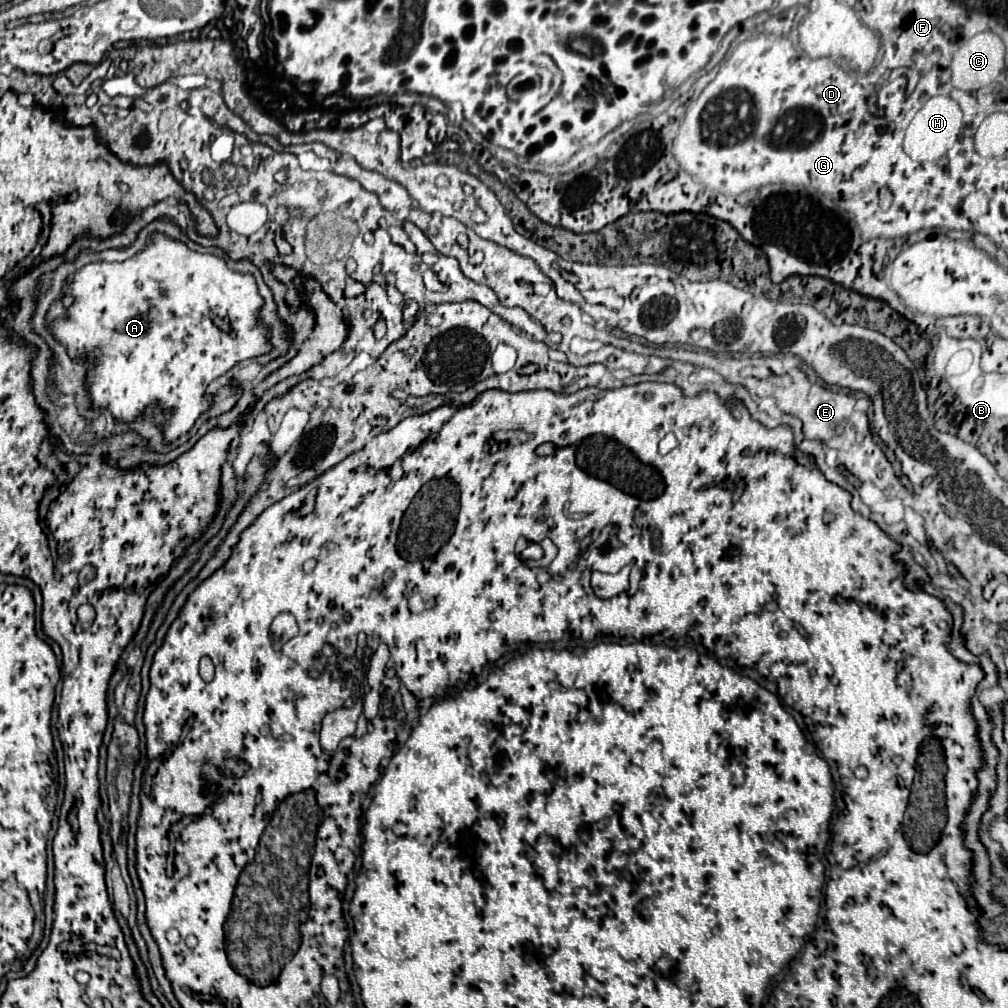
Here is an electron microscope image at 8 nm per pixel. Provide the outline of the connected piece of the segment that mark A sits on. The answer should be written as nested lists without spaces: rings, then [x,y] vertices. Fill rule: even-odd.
[[[155,234],[149,248],[127,262],[87,264],[73,276],[65,292],[75,296],[75,302],[69,310],[65,310],[61,302],[55,302],[47,314],[47,324],[55,338],[67,346],[71,356],[87,354],[97,360],[97,366],[89,374],[93,406],[107,408],[115,418],[131,422],[147,404],[159,402],[163,408],[171,410],[165,442],[173,442],[181,434],[187,434],[195,420],[211,406],[211,398],[203,392],[209,382],[237,362],[271,350],[267,344],[267,330],[257,324],[257,310],[263,298],[257,292],[255,278],[233,272],[223,258],[191,252],[187,246],[161,234]]]

